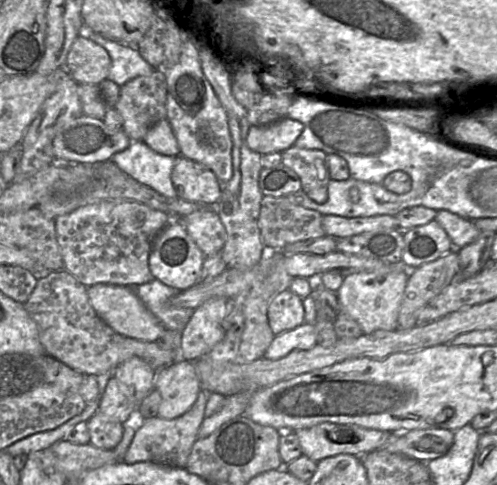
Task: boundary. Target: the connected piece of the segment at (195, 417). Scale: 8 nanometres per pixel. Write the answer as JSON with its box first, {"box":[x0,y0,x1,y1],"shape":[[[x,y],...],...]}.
{"box":[123,389,209,468],"shape":[[[201,389],[194,405],[182,416],[163,419],[158,416],[137,422],[137,429],[123,458],[127,464],[155,462],[167,466],[185,468],[194,443],[198,440],[199,428],[205,419],[205,408],[209,394]]]}

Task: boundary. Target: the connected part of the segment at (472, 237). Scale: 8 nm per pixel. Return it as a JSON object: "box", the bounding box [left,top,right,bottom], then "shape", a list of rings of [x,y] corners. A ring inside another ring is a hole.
{"box":[435,211,481,249],"shape":[[[437,211],[435,220],[448,234],[454,249],[474,242],[481,234],[472,220],[462,218],[450,211]]]}

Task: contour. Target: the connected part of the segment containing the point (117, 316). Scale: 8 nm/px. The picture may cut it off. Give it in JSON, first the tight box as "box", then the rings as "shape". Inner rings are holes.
{"box":[87,284,165,341],"shape":[[[95,284],[87,288],[90,304],[98,317],[116,333],[140,341],[159,341],[165,328],[133,291],[132,287]]]}

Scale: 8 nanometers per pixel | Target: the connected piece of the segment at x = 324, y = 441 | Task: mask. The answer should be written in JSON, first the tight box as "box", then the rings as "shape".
{"box":[294,422,394,462],"shape":[[[324,422],[294,430],[303,455],[315,462],[339,454],[361,456],[384,447],[394,433],[364,428],[355,424]]]}

